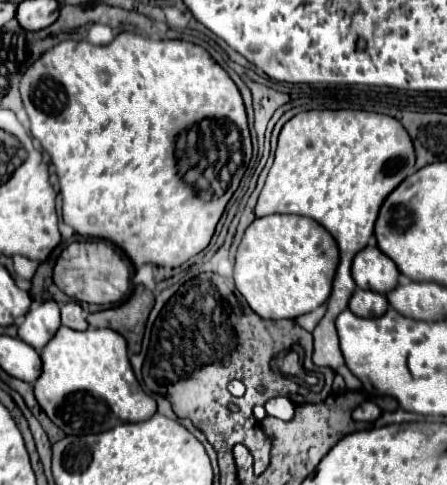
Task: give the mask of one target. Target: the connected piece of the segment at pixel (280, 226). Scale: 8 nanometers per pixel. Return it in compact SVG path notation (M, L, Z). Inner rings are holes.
M306 216L256 218L238 246L234 282L250 308L266 320L298 318L324 304L340 262L332 234Z

